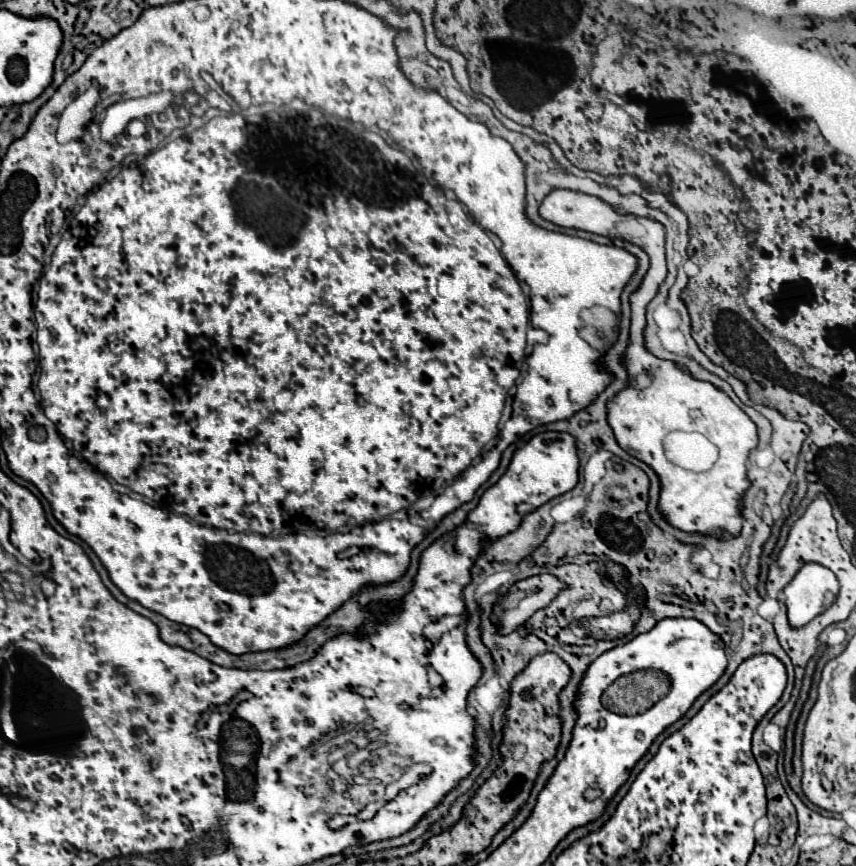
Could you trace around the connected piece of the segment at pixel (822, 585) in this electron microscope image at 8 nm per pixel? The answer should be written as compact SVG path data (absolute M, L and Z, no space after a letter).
M806 563L784 587L784 595L788 623L798 629L834 603L838 595L838 579L830 569L818 563Z

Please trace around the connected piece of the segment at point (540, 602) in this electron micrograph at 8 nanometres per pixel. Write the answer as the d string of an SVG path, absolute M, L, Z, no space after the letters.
M534 575L528 579L522 579L510 587L508 593L518 593L520 601L516 609L506 611L504 625L516 625L524 623L522 615L532 615L538 609L544 609L562 589L562 583L554 575Z

